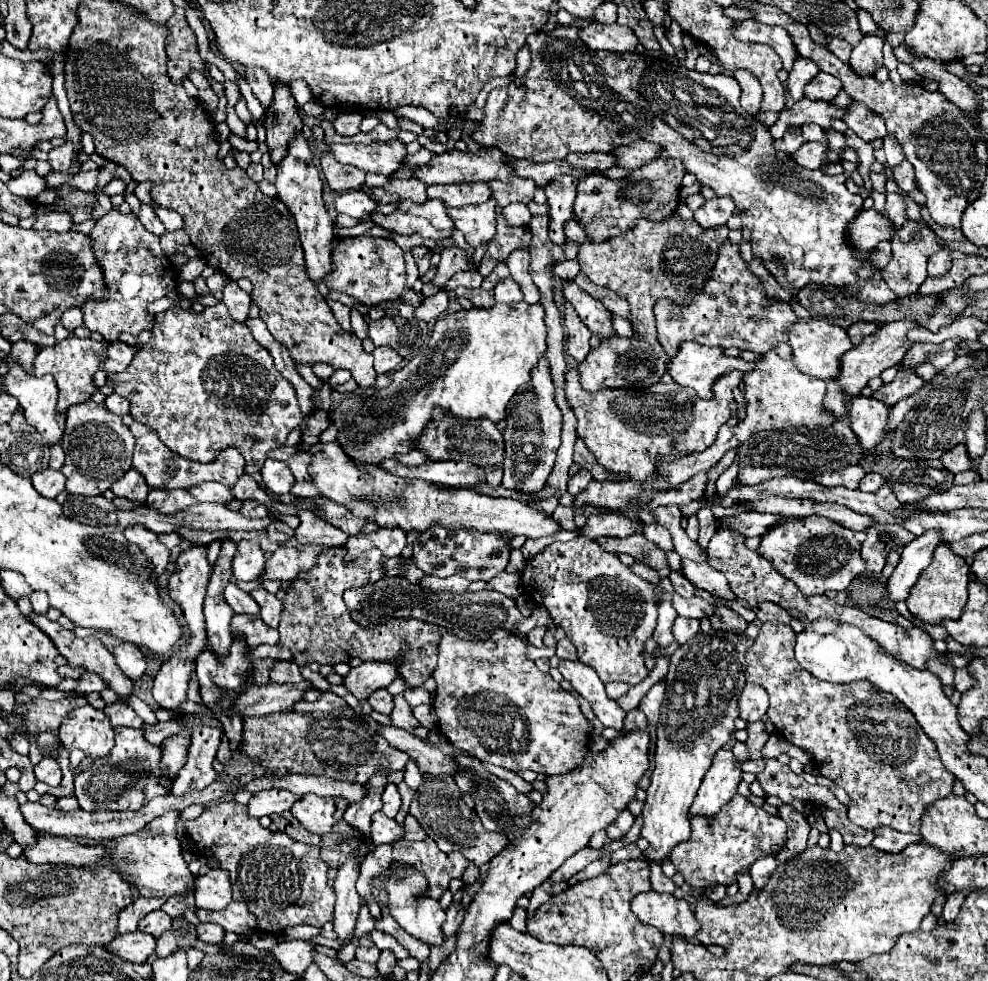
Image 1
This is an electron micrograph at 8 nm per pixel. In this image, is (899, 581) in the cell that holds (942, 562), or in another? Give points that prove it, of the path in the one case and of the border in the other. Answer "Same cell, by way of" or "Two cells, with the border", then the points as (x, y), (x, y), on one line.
Two cells, with the border (906, 601), (910, 590), (918, 581), (920, 574), (932, 563), (934, 550), (944, 543)

